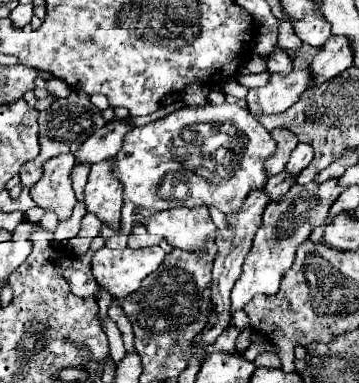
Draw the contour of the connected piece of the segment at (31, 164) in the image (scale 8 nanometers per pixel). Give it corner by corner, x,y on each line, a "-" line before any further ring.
27,161
21,171
19,171
19,177
21,177
21,183
27,185
27,187
33,187
43,175
43,169
35,163
35,161

